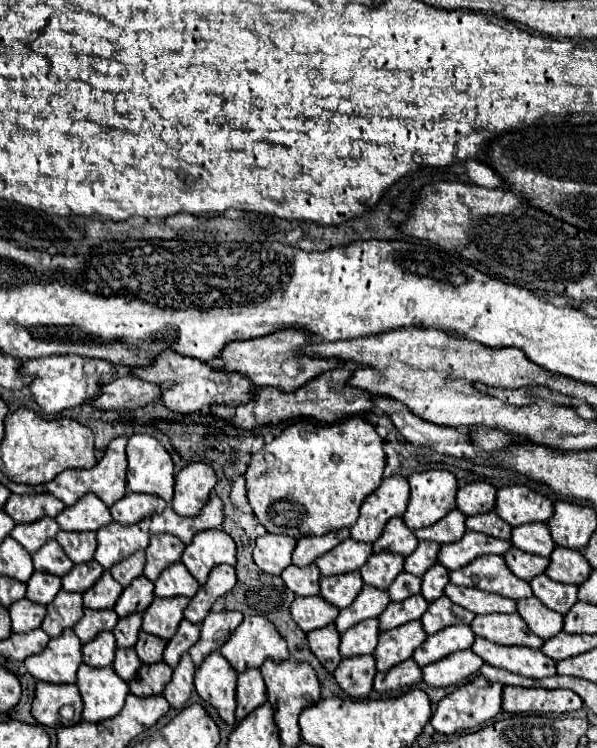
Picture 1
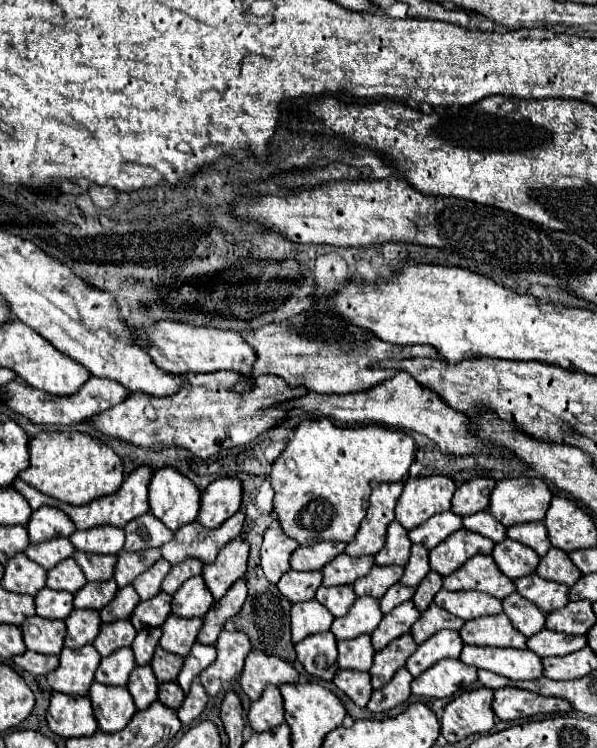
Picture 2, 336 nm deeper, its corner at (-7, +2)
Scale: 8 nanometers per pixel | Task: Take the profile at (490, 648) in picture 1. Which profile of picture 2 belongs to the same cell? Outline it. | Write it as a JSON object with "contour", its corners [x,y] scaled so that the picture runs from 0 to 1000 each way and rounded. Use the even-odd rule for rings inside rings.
{"contour":[[[781,861],[771,874],[771,882],[777,888],[831,898],[854,909],[898,909],[911,904],[908,880],[884,866],[868,869],[868,866],[817,866]]]}

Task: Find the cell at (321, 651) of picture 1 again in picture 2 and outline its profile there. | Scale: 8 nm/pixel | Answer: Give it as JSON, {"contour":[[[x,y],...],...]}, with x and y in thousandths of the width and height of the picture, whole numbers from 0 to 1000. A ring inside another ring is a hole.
{"contour":[[[556,845],[526,848],[496,861],[499,882],[509,888],[513,898],[543,909],[556,909],[566,896],[563,853]]]}

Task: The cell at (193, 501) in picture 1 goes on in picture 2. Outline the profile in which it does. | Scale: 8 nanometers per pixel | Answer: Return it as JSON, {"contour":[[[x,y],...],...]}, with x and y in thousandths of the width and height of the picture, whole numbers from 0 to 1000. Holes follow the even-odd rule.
{"contour":[[[369,639],[345,650],[335,666],[328,698],[345,706],[365,706],[402,679],[405,644],[399,639]]]}

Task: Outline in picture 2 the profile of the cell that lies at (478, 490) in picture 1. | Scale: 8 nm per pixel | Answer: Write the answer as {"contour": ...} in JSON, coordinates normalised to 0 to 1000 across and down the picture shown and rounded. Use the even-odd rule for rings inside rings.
{"contour":[[[797,639],[797,642],[777,644],[760,658],[757,684],[767,690],[787,690],[804,682],[814,682],[827,650],[831,650],[831,644],[824,639]]]}

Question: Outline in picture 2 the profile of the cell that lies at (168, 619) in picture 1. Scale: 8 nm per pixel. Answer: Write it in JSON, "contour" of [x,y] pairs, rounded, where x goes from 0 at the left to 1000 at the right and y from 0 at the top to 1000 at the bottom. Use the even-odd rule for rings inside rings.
{"contour":[[[285,821],[271,834],[268,864],[288,874],[312,877],[328,856],[328,848],[338,837],[338,826],[298,826]]]}

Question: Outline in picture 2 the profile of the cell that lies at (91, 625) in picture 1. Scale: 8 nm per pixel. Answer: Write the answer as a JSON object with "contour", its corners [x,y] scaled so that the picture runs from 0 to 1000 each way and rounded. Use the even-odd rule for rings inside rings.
{"contour":[[[194,829],[184,834],[171,834],[168,848],[154,861],[168,872],[168,877],[181,877],[204,864],[218,864],[224,850],[228,850],[228,842],[218,834],[218,829]]]}

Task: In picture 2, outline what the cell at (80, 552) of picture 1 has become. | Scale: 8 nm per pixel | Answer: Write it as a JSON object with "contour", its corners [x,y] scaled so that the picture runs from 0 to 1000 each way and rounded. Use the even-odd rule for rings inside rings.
{"contour":[[[127,735],[121,746],[137,759],[144,775],[151,775],[151,778],[184,775],[188,767],[191,767],[194,743],[184,743],[184,741],[151,741],[151,738]]]}

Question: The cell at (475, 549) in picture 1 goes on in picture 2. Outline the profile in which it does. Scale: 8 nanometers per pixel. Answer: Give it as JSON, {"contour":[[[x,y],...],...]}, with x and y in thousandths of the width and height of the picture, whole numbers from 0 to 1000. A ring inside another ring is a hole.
{"contour":[[[767,709],[764,714],[754,714],[744,725],[737,725],[730,733],[720,735],[720,751],[724,762],[750,770],[760,762],[767,762],[781,749],[787,749],[797,741],[824,741],[827,725],[787,711],[787,709]]]}

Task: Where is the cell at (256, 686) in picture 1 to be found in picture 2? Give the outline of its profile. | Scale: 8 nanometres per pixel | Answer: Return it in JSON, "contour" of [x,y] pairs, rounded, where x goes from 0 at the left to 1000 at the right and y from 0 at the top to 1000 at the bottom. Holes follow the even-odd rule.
{"contour":[[[446,917],[439,930],[419,939],[415,965],[422,976],[442,979],[442,976],[452,976],[456,971],[472,968],[472,963],[476,963],[476,949],[472,949],[469,922],[466,917]]]}

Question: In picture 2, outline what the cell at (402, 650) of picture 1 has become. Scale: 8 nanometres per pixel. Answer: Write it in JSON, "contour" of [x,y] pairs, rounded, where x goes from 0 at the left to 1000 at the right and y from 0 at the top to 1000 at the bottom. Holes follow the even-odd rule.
{"contour":[[[677,848],[657,856],[643,869],[630,872],[626,890],[620,893],[623,917],[640,920],[660,904],[660,898],[680,888],[680,882],[690,877],[693,869],[697,869],[697,858],[690,848]]]}

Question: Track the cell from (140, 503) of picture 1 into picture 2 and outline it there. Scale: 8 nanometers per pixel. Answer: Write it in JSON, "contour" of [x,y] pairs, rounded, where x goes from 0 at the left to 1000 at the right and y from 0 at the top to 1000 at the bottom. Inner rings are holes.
{"contour":[[[245,684],[235,693],[224,693],[221,698],[214,698],[208,711],[211,711],[208,735],[218,735],[218,738],[235,738],[241,733],[265,733],[275,725],[281,725],[291,714],[255,684]]]}

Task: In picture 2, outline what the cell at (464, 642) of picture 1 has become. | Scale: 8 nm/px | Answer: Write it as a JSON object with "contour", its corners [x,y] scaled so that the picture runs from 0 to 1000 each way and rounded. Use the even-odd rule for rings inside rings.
{"contour":[[[737,842],[697,866],[697,872],[680,885],[680,893],[693,904],[704,904],[710,896],[717,896],[734,882],[767,880],[774,872],[774,864],[777,858],[764,842]]]}

